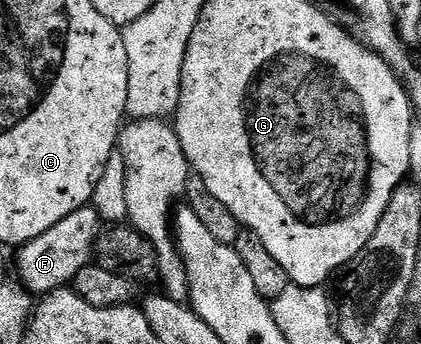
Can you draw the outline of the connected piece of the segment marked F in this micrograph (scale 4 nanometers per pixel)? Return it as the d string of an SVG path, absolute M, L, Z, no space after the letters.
M83 207L60 219L56 227L48 227L44 235L36 235L36 239L26 242L17 250L18 281L21 287L31 295L50 295L55 289L69 286L75 275L85 265L91 264L94 242L97 241L99 232L97 211L94 207Z

